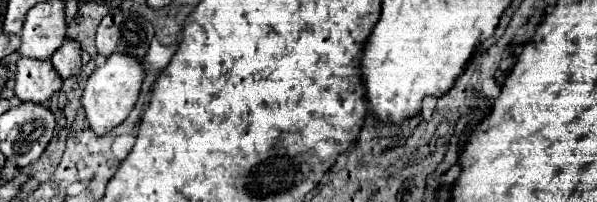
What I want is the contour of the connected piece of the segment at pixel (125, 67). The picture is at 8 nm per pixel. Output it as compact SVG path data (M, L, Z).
M113 53L105 61L105 65L97 67L89 75L85 89L83 89L81 105L85 109L85 119L95 135L107 135L113 127L117 127L119 123L123 123L127 119L133 105L137 103L143 75L145 75L145 71L139 61L133 61L133 57L125 57L119 53Z

